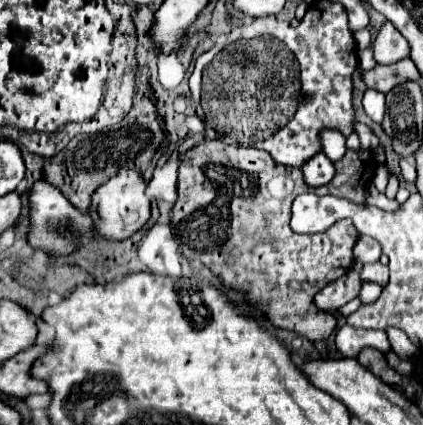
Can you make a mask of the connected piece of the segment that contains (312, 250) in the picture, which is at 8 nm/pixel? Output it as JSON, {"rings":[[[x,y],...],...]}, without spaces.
{"rings":[[[204,141],[192,147],[180,161],[178,173],[178,203],[172,209],[172,227],[186,259],[202,261],[226,287],[244,291],[248,301],[268,315],[268,319],[282,329],[296,331],[308,341],[328,341],[336,329],[336,317],[318,309],[312,301],[314,295],[328,283],[348,273],[354,265],[352,247],[358,239],[354,223],[342,219],[328,231],[318,235],[298,235],[290,229],[290,205],[300,193],[336,195],[358,205],[366,205],[364,189],[374,177],[374,157],[370,151],[348,151],[342,161],[336,161],[336,177],[322,187],[294,183],[294,169],[278,165],[266,151],[252,147],[226,145],[222,141]]]}

